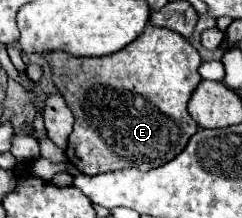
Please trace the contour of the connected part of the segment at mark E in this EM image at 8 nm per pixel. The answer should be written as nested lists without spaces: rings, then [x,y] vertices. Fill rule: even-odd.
[[[146,25],[138,39],[134,39],[122,51],[106,57],[74,57],[64,51],[56,51],[48,53],[46,59],[52,65],[54,83],[76,119],[68,143],[72,145],[78,159],[68,161],[76,165],[84,175],[98,175],[126,167],[150,171],[182,153],[190,137],[198,131],[198,123],[190,117],[186,107],[194,89],[202,81],[198,73],[202,57],[190,41],[172,29]]]

